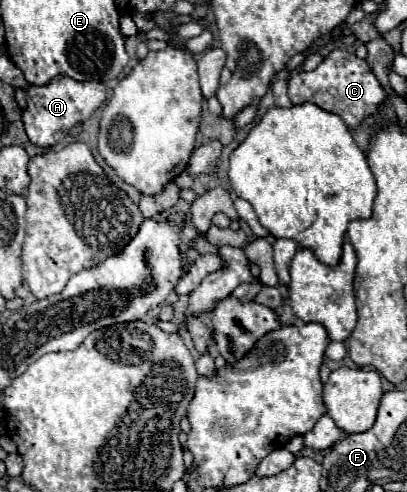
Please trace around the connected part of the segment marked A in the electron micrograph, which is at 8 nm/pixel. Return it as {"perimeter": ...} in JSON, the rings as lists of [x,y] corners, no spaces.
{"perimeter":[[[56,76],[50,84],[28,86],[26,110],[22,112],[22,122],[28,134],[28,140],[36,146],[50,148],[58,144],[72,126],[88,120],[104,102],[106,92],[102,82],[76,82],[68,76]]]}

